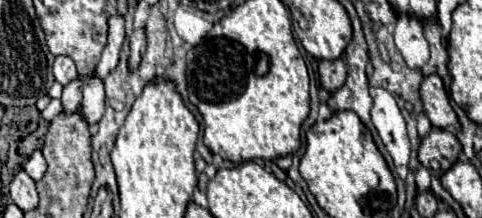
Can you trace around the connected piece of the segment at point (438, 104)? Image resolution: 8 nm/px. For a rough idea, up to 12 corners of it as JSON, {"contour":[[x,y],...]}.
{"contour":[[437,74],[421,82],[423,110],[437,128],[459,128]]}

